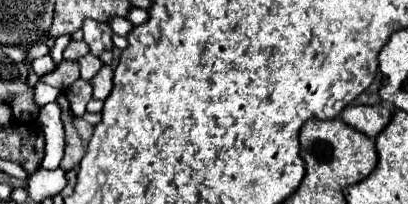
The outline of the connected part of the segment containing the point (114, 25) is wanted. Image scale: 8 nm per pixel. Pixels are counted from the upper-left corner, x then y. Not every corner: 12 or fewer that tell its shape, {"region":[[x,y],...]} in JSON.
{"region":[[110,16],[112,32],[126,36],[132,24],[126,18]]}

